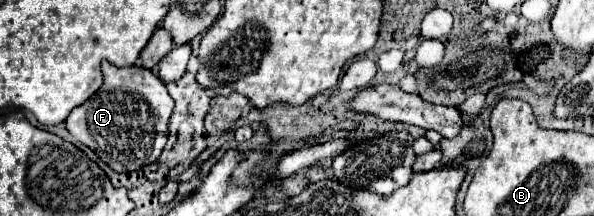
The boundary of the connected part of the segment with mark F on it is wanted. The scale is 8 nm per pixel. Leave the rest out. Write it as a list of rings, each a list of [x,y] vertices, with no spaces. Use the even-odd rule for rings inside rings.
[[[103,61],[103,85],[67,117],[69,133],[93,149],[113,171],[129,173],[155,163],[167,143],[167,123],[173,113],[173,99],[157,75],[145,67],[115,67]]]

